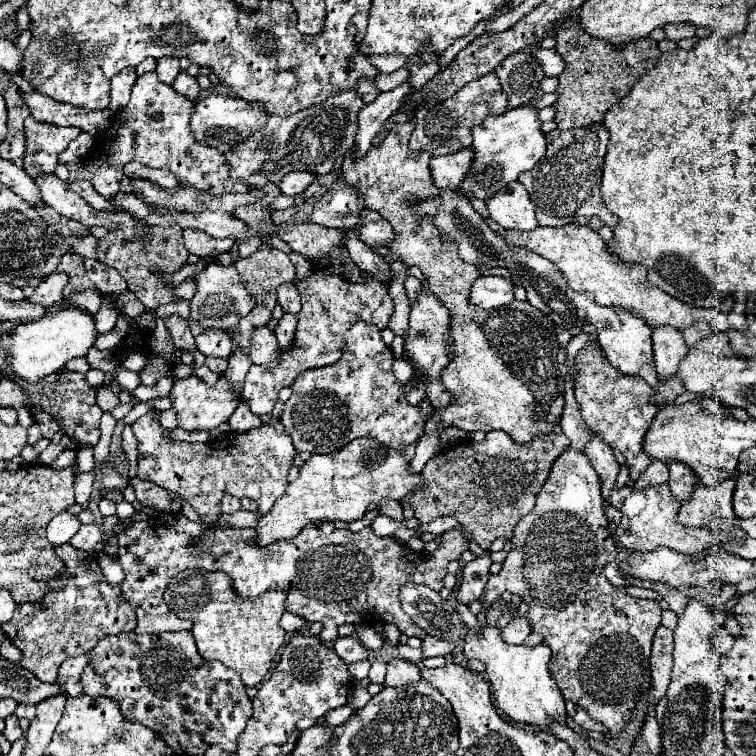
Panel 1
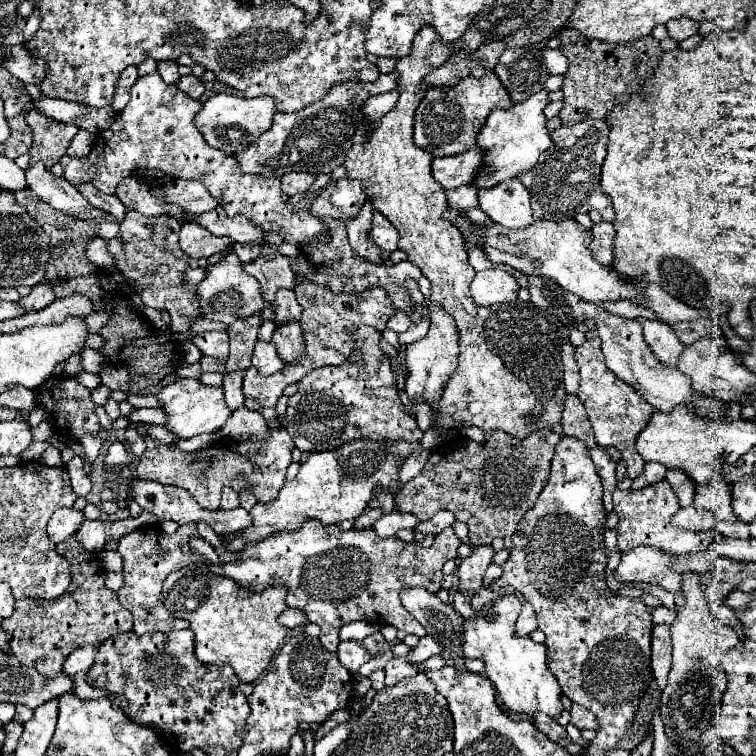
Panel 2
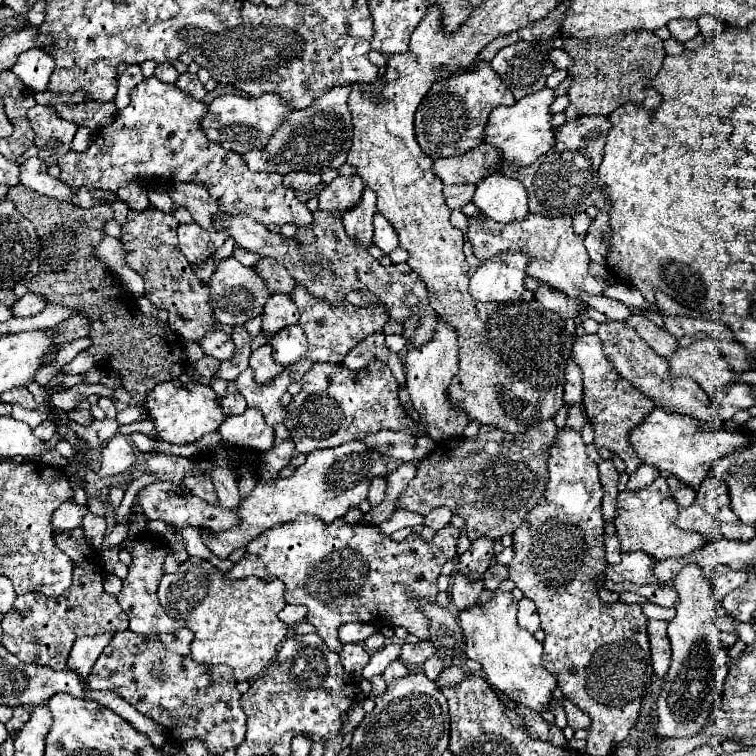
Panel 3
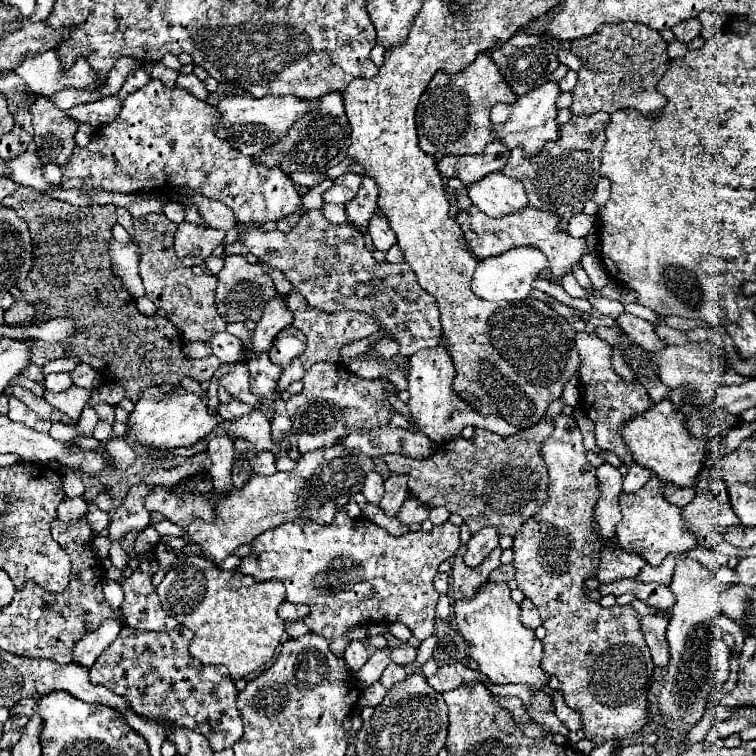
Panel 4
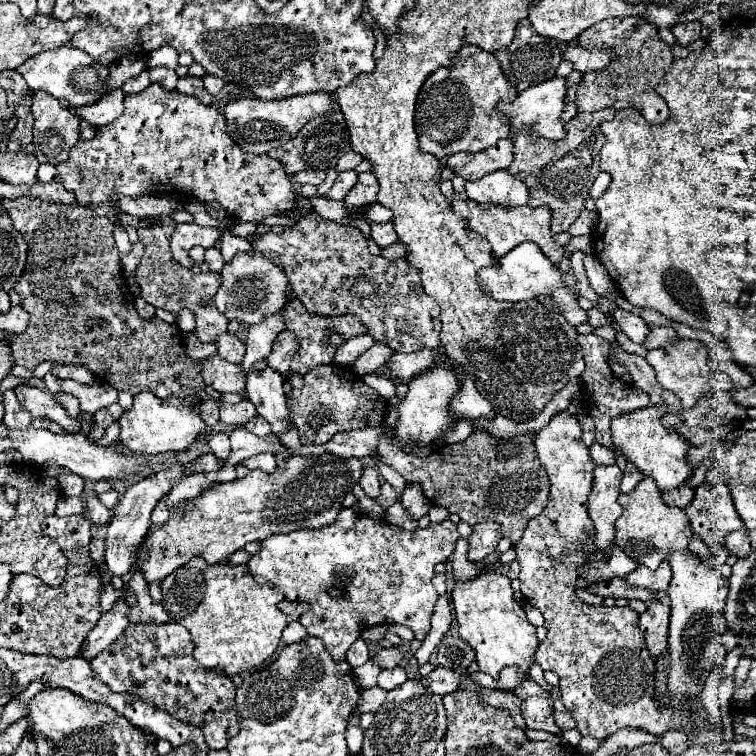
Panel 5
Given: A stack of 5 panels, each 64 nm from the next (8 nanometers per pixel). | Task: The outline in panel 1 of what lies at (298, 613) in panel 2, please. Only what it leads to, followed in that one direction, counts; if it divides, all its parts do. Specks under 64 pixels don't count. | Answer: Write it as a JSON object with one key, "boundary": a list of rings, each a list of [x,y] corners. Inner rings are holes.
{"boundary":[[[286,612],[286,614],[282,616],[282,620],[280,620],[280,626],[282,626],[286,632],[298,632],[300,628],[306,626],[306,620],[300,618],[300,616],[294,616],[294,614],[290,614],[290,612]]]}

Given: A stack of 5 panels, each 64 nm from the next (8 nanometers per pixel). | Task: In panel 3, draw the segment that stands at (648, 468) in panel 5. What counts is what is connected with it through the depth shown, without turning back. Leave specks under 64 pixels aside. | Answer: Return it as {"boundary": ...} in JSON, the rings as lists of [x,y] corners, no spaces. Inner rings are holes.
{"boundary":[[[654,408],[650,416],[632,430],[630,442],[644,464],[656,466],[662,474],[674,474],[684,484],[696,488],[704,480],[706,472],[714,468],[716,460],[748,448],[750,436],[752,432],[746,426],[736,426],[734,430],[700,430],[698,422],[690,416]]]}

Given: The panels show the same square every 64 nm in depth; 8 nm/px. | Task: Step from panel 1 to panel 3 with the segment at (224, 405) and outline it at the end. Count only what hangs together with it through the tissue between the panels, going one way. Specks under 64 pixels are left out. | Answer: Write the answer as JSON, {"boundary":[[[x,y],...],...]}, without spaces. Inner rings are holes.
{"boundary":[[[180,380],[158,384],[148,394],[148,414],[160,434],[162,440],[172,444],[188,444],[200,440],[204,434],[218,430],[218,426],[226,420],[218,394],[212,390],[212,386],[188,382],[182,384]]]}

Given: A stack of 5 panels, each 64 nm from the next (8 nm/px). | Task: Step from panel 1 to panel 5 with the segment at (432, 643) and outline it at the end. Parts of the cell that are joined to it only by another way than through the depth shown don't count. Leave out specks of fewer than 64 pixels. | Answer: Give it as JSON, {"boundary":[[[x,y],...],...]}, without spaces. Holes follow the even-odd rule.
{"boundary":[[[384,648],[384,650],[378,650],[374,654],[374,660],[382,666],[382,668],[394,668],[394,666],[400,666],[400,662],[406,658],[406,652],[398,650],[398,648]]]}

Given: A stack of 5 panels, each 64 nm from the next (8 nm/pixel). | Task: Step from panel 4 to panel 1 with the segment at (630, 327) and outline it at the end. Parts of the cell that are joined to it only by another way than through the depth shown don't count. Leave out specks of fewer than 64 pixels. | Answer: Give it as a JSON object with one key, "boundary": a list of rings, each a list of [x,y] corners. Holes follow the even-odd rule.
{"boundary":[[[652,328],[652,344],[654,344],[654,362],[658,374],[676,376],[680,360],[688,354],[688,346],[682,334],[674,328]]]}

